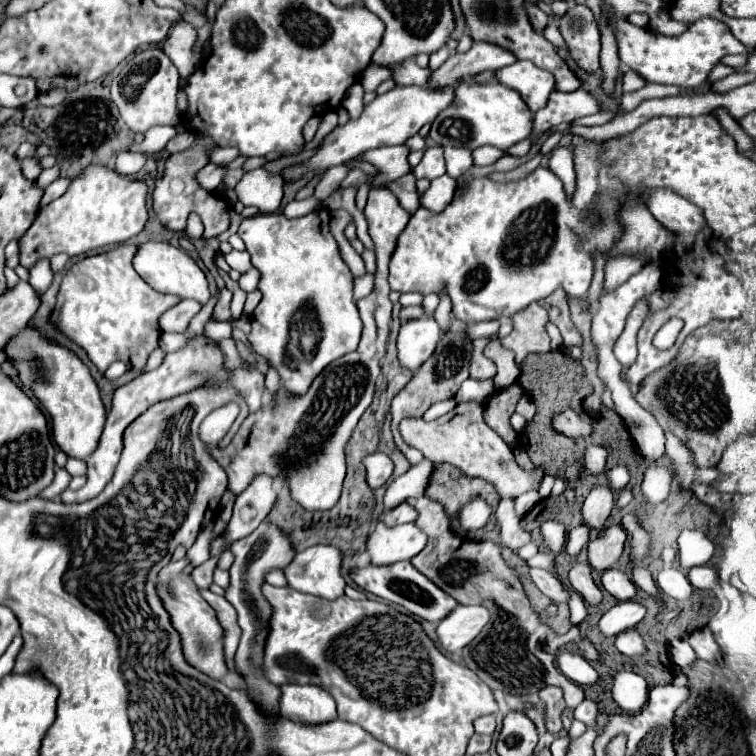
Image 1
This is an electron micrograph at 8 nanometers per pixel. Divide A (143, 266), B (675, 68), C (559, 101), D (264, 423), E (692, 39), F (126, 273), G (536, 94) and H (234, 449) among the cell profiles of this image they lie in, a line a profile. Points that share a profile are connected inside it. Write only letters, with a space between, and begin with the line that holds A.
A
B E
C
D H
F
G

